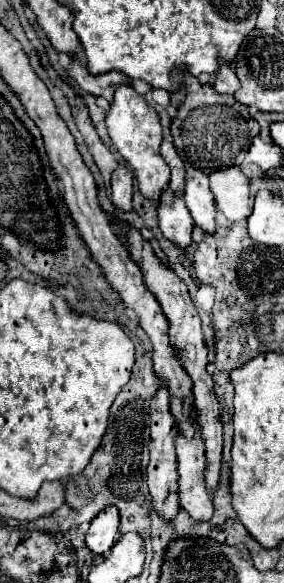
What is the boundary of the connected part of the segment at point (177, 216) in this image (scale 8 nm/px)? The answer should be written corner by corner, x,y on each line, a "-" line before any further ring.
165,190
159,200
159,228
167,240
177,244
179,248
187,248
193,244
193,220
187,212
183,198
173,196
171,190

